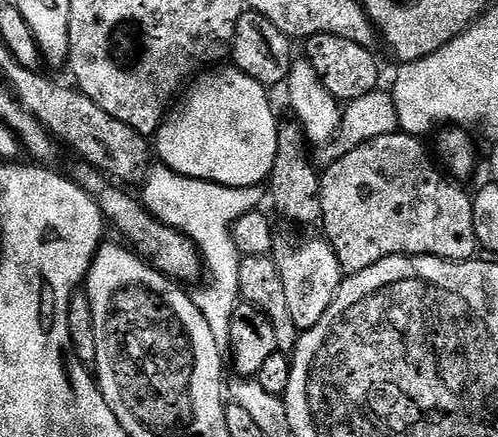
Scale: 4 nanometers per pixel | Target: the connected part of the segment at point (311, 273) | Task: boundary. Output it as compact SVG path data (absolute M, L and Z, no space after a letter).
M321 237L299 244L293 251L293 260L290 263L280 264L279 274L291 319L297 326L298 332L305 333L320 323L322 326L335 301L337 291L341 288L343 278L341 262L333 252L331 244Z

